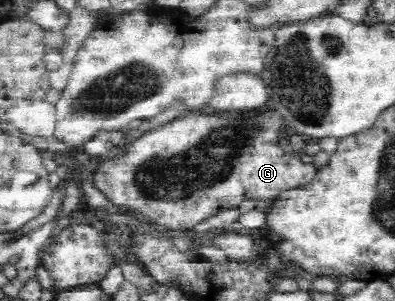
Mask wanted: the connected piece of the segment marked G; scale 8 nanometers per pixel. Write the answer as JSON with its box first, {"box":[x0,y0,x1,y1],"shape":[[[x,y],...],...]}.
{"box":[93,107,318,235],"shape":[[[261,107],[246,110],[245,112],[217,112],[209,109],[205,111],[190,110],[182,116],[172,119],[165,125],[156,126],[126,147],[126,150],[120,156],[103,162],[93,174],[95,187],[99,189],[98,191],[102,191],[108,200],[120,206],[122,211],[134,209],[136,212],[140,212],[145,217],[150,218],[152,222],[166,227],[166,229],[173,229],[179,233],[188,235],[192,231],[192,227],[196,227],[198,223],[202,223],[202,221],[206,221],[206,219],[210,219],[214,215],[220,215],[224,211],[236,209],[246,199],[276,201],[280,197],[280,194],[283,194],[285,191],[304,187],[315,178],[318,171],[316,167],[303,163],[300,155],[291,156],[290,153],[285,153],[284,149],[280,147],[280,139],[284,138],[284,135],[282,135],[284,121],[285,119],[282,117],[282,114],[276,108],[263,109]]]}

